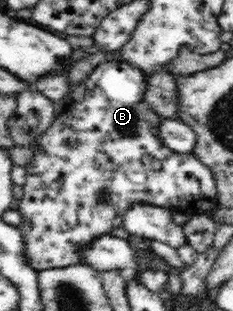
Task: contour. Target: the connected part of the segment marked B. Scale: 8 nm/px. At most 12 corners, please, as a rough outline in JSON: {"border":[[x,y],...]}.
{"border":[[98,64],[30,144],[34,271],[83,264],[132,206],[217,206],[162,144],[146,73]]}

